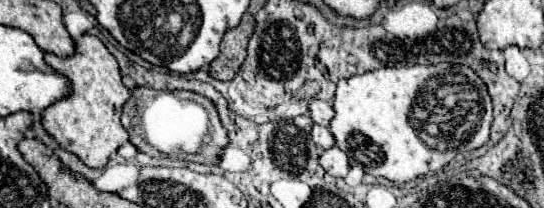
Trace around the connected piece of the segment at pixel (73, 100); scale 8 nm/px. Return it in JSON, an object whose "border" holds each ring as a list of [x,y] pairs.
{"border":[[[81,35],[73,43],[75,53],[69,57],[45,53],[45,63],[67,77],[71,83],[71,93],[49,105],[43,111],[41,123],[61,149],[77,155],[87,167],[105,167],[117,147],[127,141],[127,131],[121,127],[119,111],[131,93],[121,83],[121,73],[115,57],[97,37]]]}

